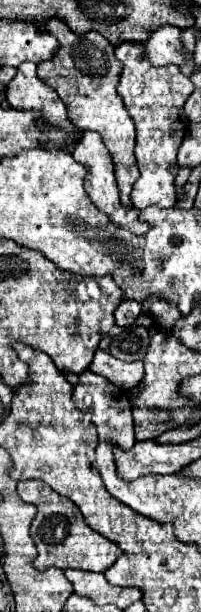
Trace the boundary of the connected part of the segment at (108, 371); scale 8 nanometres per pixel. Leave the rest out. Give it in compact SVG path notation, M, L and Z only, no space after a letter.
M102 349L96 351L94 361L88 369L94 373L100 373L108 381L112 381L116 387L126 389L126 391L136 387L144 379L144 363L142 361L126 363L126 361L112 357L108 351L102 351Z

